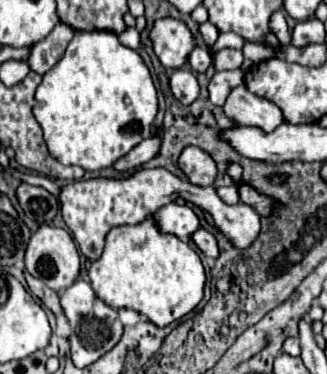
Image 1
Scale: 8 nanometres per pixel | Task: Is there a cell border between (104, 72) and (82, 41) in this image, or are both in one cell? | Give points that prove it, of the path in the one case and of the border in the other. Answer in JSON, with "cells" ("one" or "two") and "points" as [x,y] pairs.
{"cells":"one","points":[[103,51]]}

